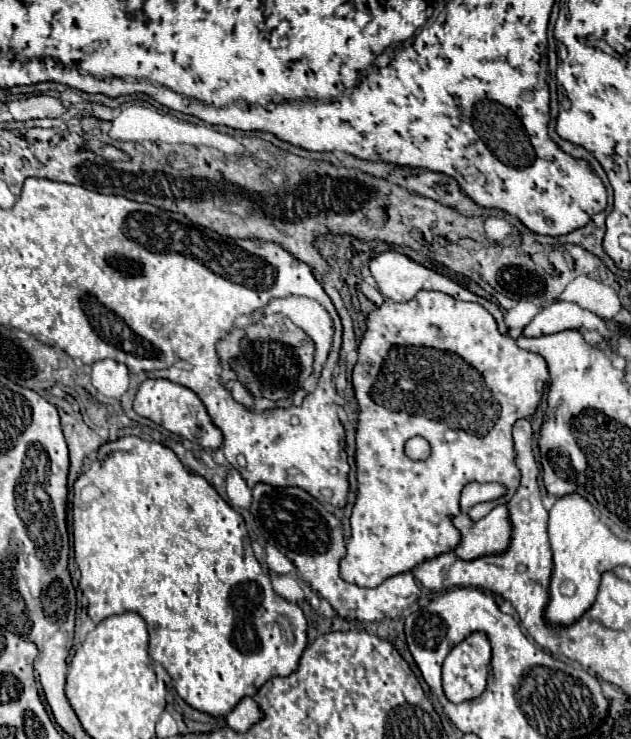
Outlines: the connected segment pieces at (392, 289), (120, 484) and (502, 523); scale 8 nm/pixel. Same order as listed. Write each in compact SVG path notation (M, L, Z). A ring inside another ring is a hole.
M393 250L383 252L383 254L379 254L377 258L371 260L369 268L371 274L373 274L373 278L375 278L377 284L379 284L381 294L387 296L387 298L391 298L391 300L395 300L395 302L409 302L421 288L425 288L425 290L439 290L439 292L445 292L445 294L453 296L455 300L479 302L483 308L487 308L487 310L493 314L493 318L495 318L497 324L499 324L499 332L501 332L501 334L507 334L507 326L505 326L505 322L503 322L503 314L501 314L501 310L499 310L497 304L493 304L493 302L489 302L489 300L485 300L485 298L481 298L481 296L477 296L477 294L473 294L473 292L461 288L457 282L449 280L447 276L443 276L443 274L431 270L431 268L425 268L423 264L419 264L419 262L415 262L415 260L411 260L411 258L407 258L405 254L399 254L399 252L393 252Z
M141 440L141 446L133 448L131 452L113 452L111 456L107 456L103 462L93 462L93 466L83 472L75 486L73 486L73 534L75 534L75 562L81 570L81 580L79 586L83 590L83 594L89 600L89 616L93 618L93 622L101 622L113 614L121 614L121 612L137 612L143 616L143 620L147 622L147 630L149 630L149 640L151 640L151 658L155 662L159 662L169 676L173 678L175 690L177 694L195 710L207 712L211 716L227 716L241 698L245 696L255 696L257 690L271 678L277 676L289 676L297 670L299 658L305 650L307 644L307 620L301 612L301 608L297 604L291 604L287 600L283 600L279 594L275 594L273 586L271 586L271 578L267 578L267 574L263 572L263 568L259 566L255 554L251 552L251 540L245 528L243 518L233 510L227 508L227 504L223 502L223 498L213 492L213 488L207 484L207 480L203 480L197 474L191 474L181 462L179 458L173 454L173 450L157 444L157 442L147 442ZM123 456L139 456L139 466L131 468L131 460L125 460ZM101 464L103 470L107 472L107 476L115 478L117 482L111 484L109 490L97 490L97 484L101 482L101 476L97 478L97 470L101 472ZM285 614L285 642L283 642L283 626L279 624L279 618Z
M497 506L479 522L471 522L465 512L453 518L463 536L455 554L461 560L475 560L483 554L503 554L511 542L511 518L505 506Z

